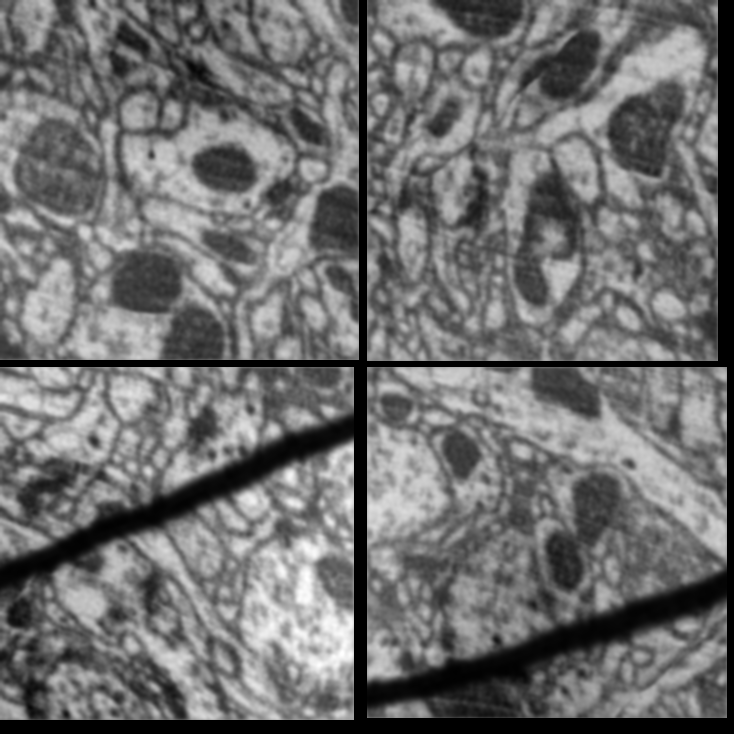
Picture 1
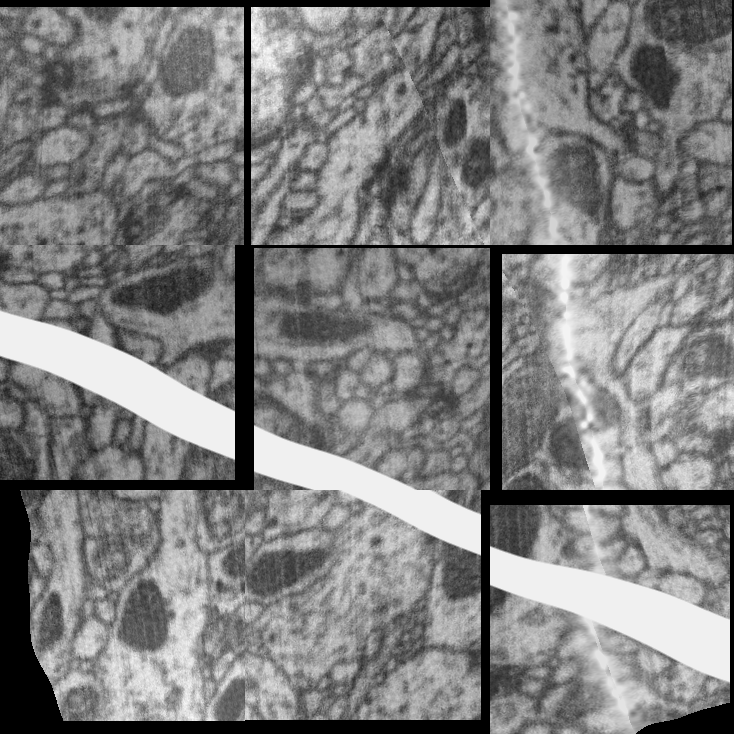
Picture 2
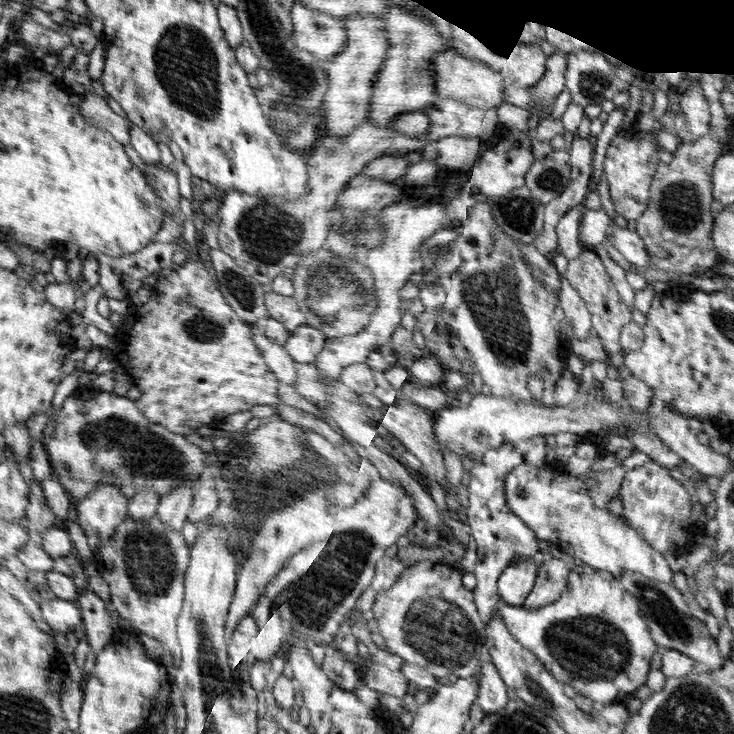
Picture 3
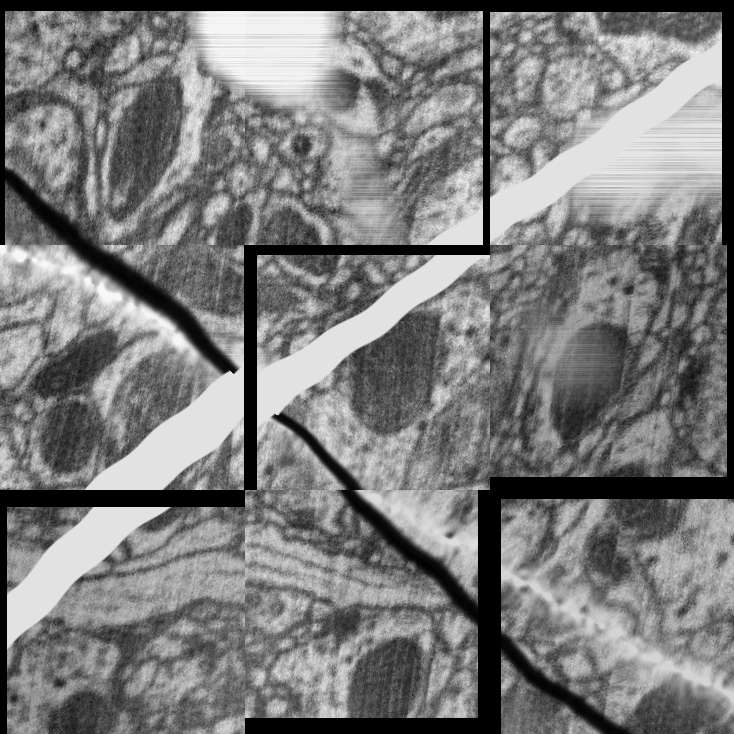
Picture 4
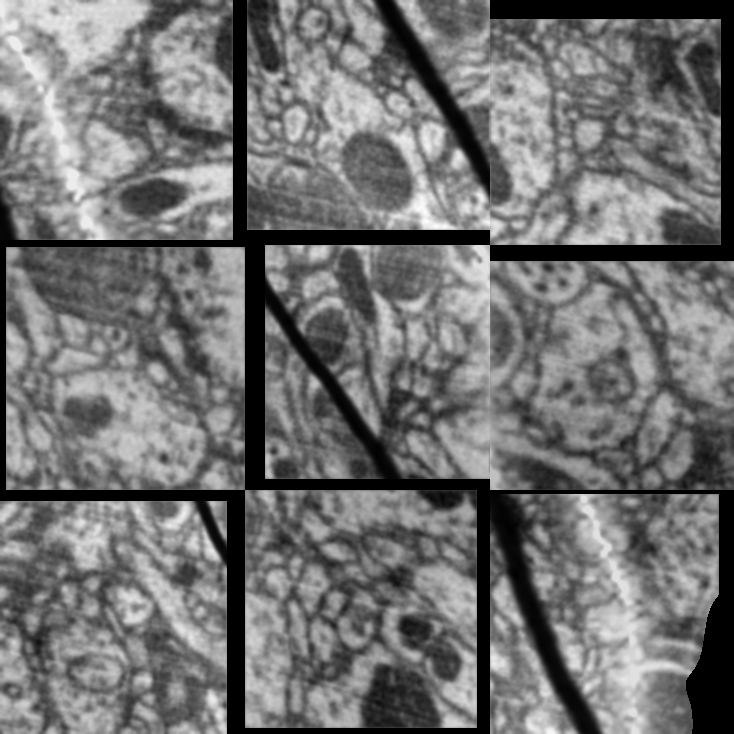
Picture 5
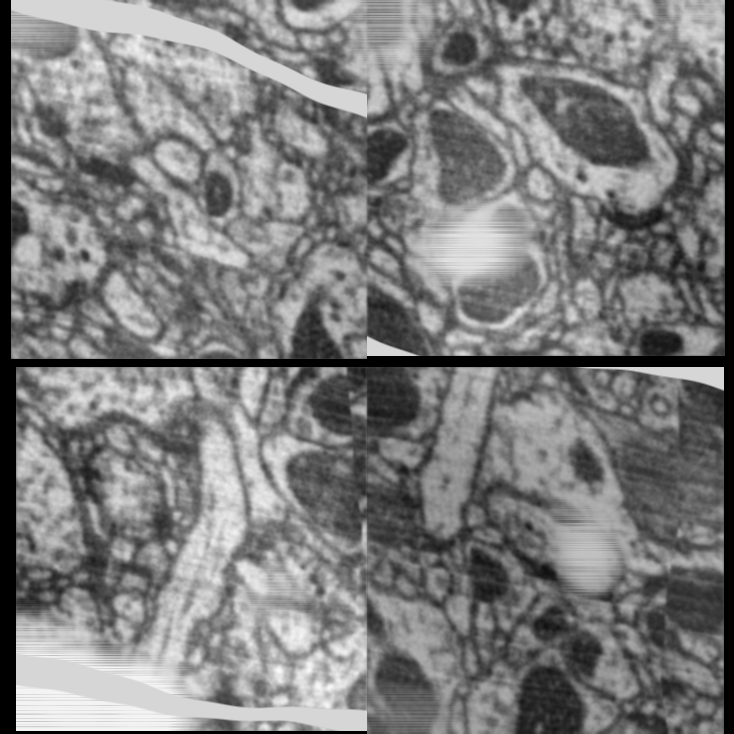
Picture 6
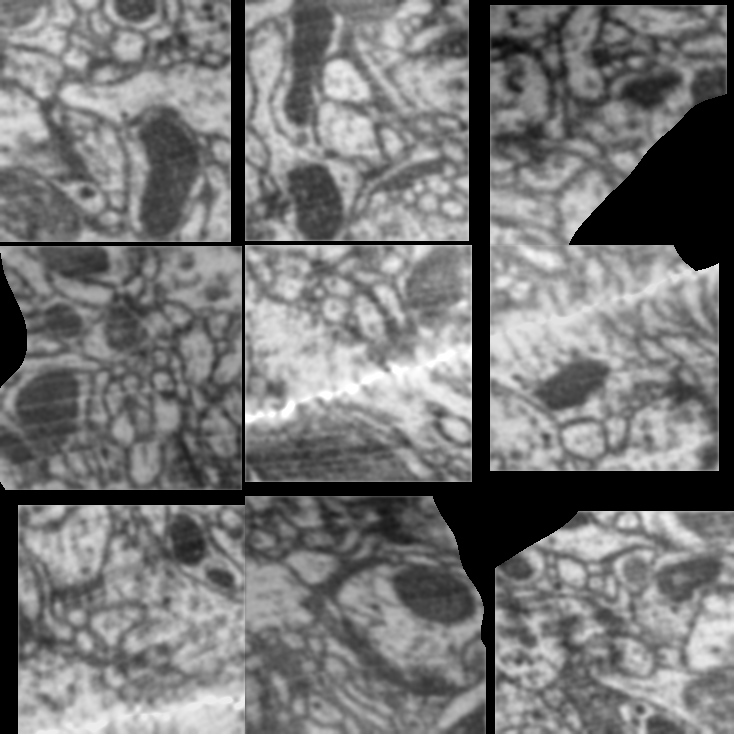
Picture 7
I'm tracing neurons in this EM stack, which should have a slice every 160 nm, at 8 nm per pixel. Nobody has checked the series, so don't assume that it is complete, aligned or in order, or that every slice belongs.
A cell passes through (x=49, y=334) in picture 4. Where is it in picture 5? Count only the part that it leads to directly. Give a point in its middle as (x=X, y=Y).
(x=467, y=304)

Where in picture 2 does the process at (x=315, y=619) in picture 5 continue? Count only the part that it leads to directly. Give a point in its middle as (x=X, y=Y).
(x=691, y=475)

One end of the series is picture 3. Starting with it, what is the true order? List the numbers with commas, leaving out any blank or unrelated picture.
3, 1, 2, 7, 5, 6, 4

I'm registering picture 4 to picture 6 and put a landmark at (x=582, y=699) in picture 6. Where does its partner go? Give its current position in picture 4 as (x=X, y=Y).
(x=654, y=468)

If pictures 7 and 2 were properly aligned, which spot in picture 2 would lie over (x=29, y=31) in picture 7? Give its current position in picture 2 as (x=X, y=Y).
(x=43, y=442)

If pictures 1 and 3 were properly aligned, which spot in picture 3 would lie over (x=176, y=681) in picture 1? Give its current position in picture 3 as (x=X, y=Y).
(x=585, y=441)

